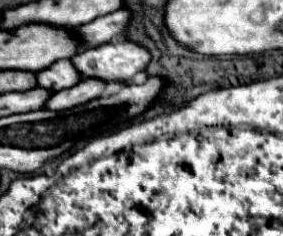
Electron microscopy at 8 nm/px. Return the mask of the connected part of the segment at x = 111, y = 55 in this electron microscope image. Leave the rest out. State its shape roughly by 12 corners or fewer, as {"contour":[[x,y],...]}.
{"contour":[[129,39],[87,47],[83,77],[131,81],[151,53]]}

